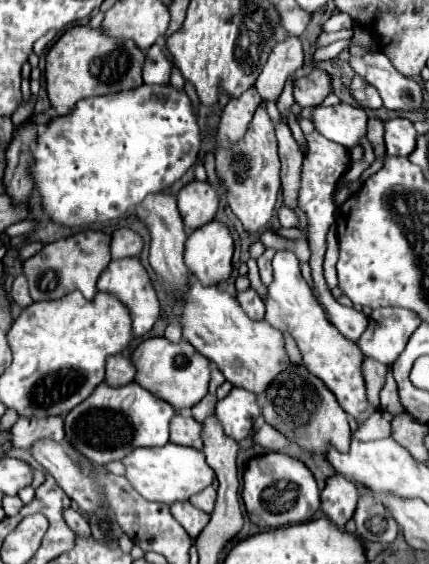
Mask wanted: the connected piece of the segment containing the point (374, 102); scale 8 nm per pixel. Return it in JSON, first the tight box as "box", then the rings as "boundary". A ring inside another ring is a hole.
{"box":[349,75,383,109],"boundary":[[[359,75],[353,77],[349,89],[351,89],[353,99],[355,99],[361,107],[365,107],[365,109],[379,109],[379,107],[383,105],[383,101],[381,101],[379,93],[373,89],[373,85],[369,85],[369,83],[367,83],[363,77],[359,77]]]}

